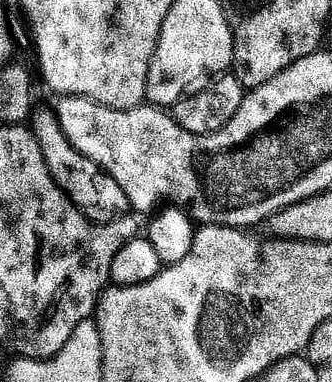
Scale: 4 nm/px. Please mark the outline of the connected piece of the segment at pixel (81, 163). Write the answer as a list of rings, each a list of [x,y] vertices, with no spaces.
[[[53,112],[40,113],[32,121],[33,135],[40,143],[40,151],[44,151],[52,179],[65,191],[71,203],[83,211],[103,209],[106,213],[118,213],[121,209],[131,208],[132,203],[124,195],[120,183],[116,183],[116,179],[105,173],[95,161],[76,151],[76,147],[64,135],[57,116]]]

